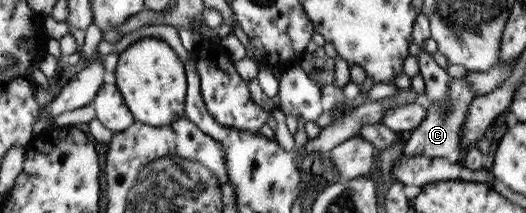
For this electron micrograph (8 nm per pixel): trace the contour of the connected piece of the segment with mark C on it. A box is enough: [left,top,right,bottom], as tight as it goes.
[403,78,474,159]

